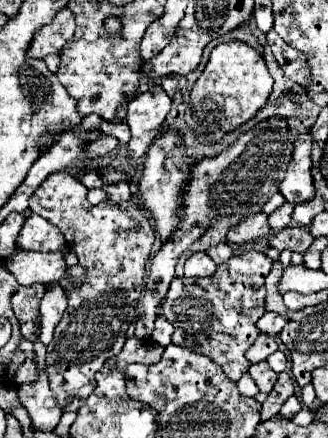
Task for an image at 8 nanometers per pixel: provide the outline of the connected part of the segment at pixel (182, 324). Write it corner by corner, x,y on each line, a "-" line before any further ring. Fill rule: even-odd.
245,252
217,266
209,278
175,278
159,308
159,314
175,326
173,344
209,356
223,368
227,378
237,382
251,366
245,352
259,336
255,322
265,312
263,282
271,264
273,262
261,252

